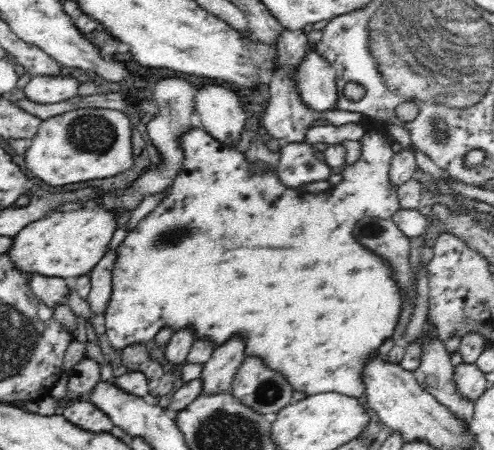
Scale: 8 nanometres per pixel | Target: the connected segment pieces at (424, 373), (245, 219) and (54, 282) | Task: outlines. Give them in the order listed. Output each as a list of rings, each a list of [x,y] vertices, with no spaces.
[[[427,341],[420,368],[413,373],[424,390],[437,396],[437,400],[449,406],[458,417],[470,422],[475,403],[462,401],[462,396],[457,393],[453,377],[454,367],[450,363],[445,345],[440,341]]]
[[[192,126],[179,136],[179,148],[183,152],[183,159],[174,182],[167,190],[167,195],[160,204],[139,220],[138,225],[125,236],[118,247],[118,260],[113,270],[113,290],[106,311],[107,335],[111,346],[115,349],[124,348],[126,345],[152,341],[162,328],[186,328],[196,324],[198,336],[210,334],[216,340],[216,346],[224,344],[232,334],[246,334],[248,336],[248,356],[258,352],[258,356],[266,356],[268,365],[274,364],[272,369],[282,371],[290,380],[294,380],[294,390],[300,390],[307,395],[320,394],[321,392],[339,392],[355,398],[366,397],[366,366],[372,358],[379,356],[382,344],[386,344],[398,326],[402,308],[404,308],[403,288],[398,286],[394,276],[393,264],[382,258],[380,254],[364,247],[356,236],[357,225],[364,224],[372,218],[389,219],[400,209],[398,186],[390,181],[390,166],[394,156],[390,138],[386,138],[382,129],[371,127],[360,138],[362,143],[361,155],[356,162],[346,165],[341,172],[342,180],[333,187],[320,193],[310,193],[300,188],[284,186],[275,175],[274,170],[262,173],[252,172],[250,163],[236,147],[222,143],[210,135],[203,126]]]
[[[42,274],[26,276],[32,293],[51,309],[66,302],[66,296],[71,290],[69,281],[57,277],[46,277]]]

